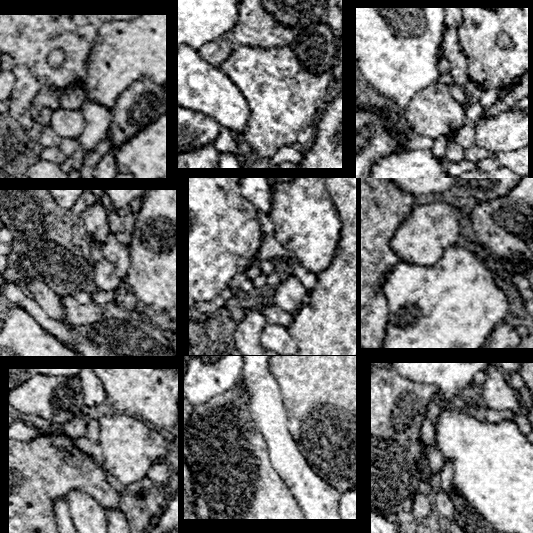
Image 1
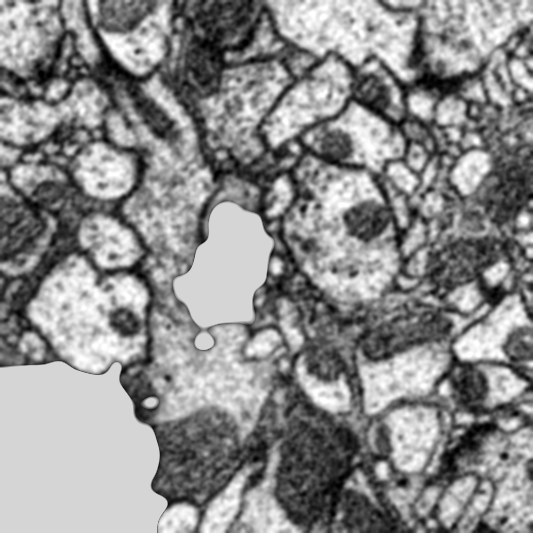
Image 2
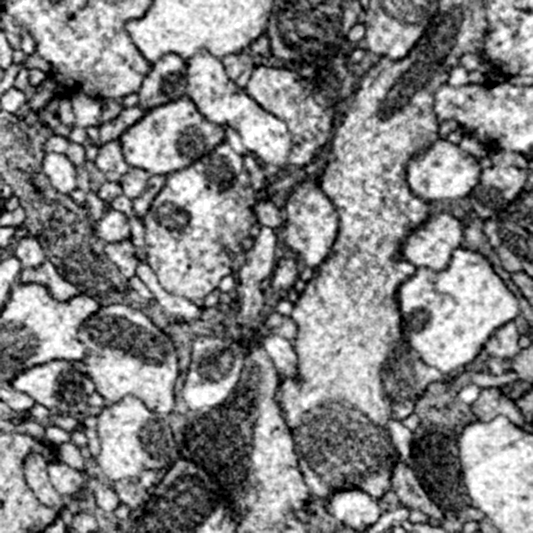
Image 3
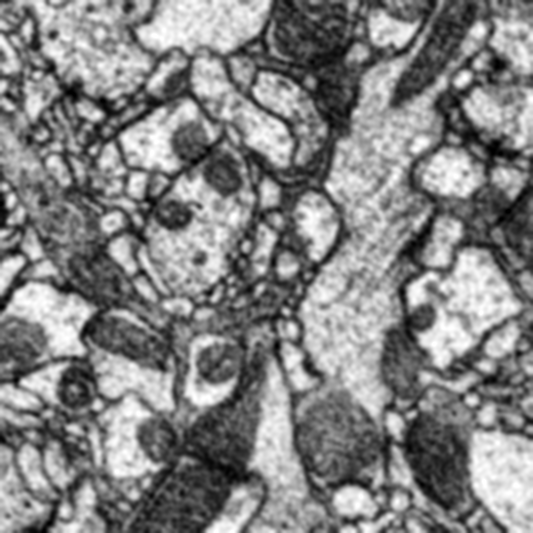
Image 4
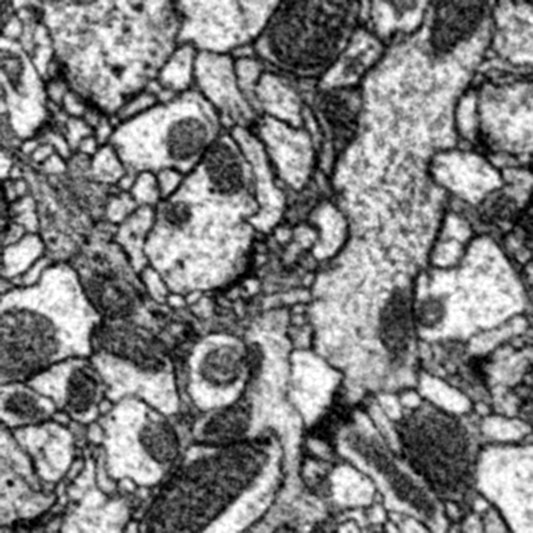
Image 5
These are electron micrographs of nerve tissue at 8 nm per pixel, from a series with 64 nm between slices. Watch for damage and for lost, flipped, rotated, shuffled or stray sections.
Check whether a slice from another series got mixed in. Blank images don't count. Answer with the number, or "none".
none

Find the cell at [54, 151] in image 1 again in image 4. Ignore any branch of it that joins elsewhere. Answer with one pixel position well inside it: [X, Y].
[51, 147]

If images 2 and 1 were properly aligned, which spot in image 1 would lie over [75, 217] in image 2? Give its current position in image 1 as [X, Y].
[463, 210]

